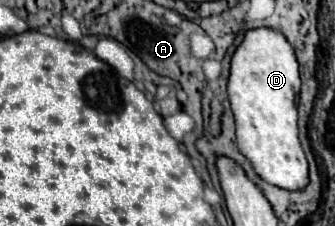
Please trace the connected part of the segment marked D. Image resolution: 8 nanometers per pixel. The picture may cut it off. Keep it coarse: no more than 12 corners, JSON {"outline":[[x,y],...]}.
{"outline":[[249,30],[227,84],[237,148],[261,180],[309,184],[299,64],[285,36]]}

